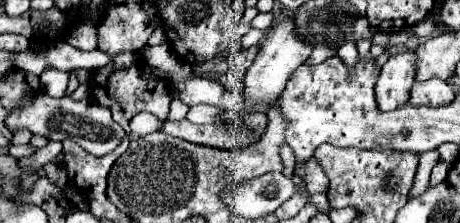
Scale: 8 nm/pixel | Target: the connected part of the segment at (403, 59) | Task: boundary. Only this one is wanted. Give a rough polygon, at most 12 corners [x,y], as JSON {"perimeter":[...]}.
{"perimeter":[[415,50],[393,54],[381,68],[375,96],[383,112],[409,100]]}

